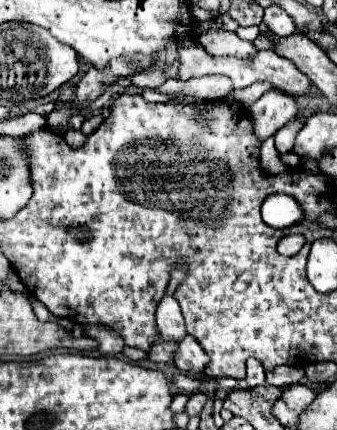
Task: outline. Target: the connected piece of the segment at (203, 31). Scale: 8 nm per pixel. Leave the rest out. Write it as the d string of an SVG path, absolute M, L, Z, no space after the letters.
M201 21L195 29L197 39L211 55L237 55L237 57L251 57L255 55L255 47L251 41L239 39L235 33L223 31L213 21Z

